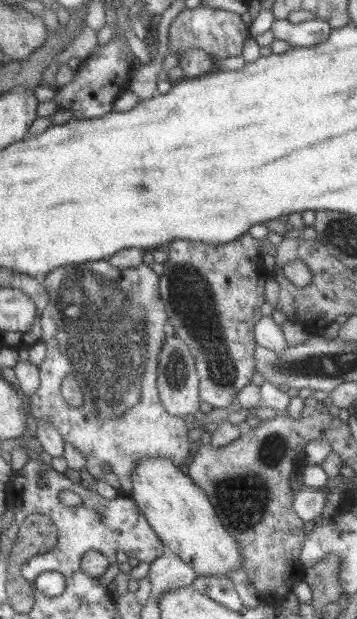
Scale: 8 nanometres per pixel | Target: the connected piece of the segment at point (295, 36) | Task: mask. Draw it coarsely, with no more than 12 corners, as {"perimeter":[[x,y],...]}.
{"perimeter":[[274,19],[269,31],[293,48],[324,42],[328,22]]}

